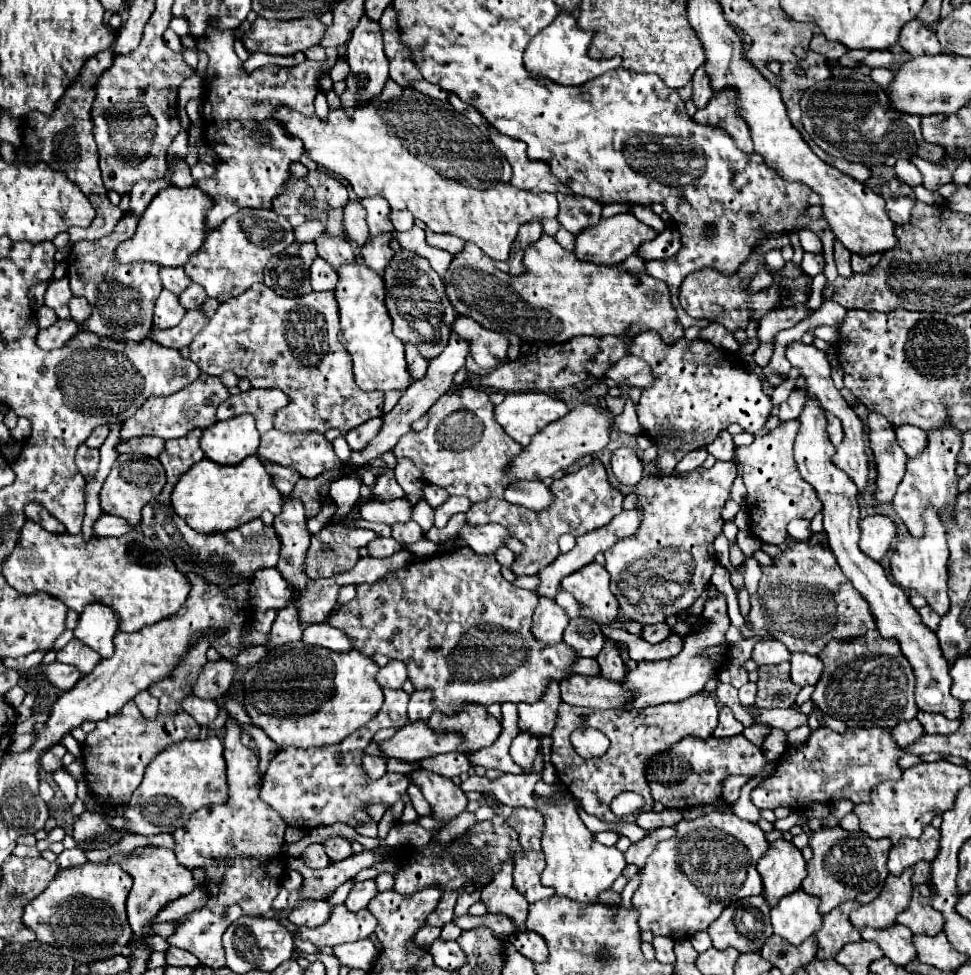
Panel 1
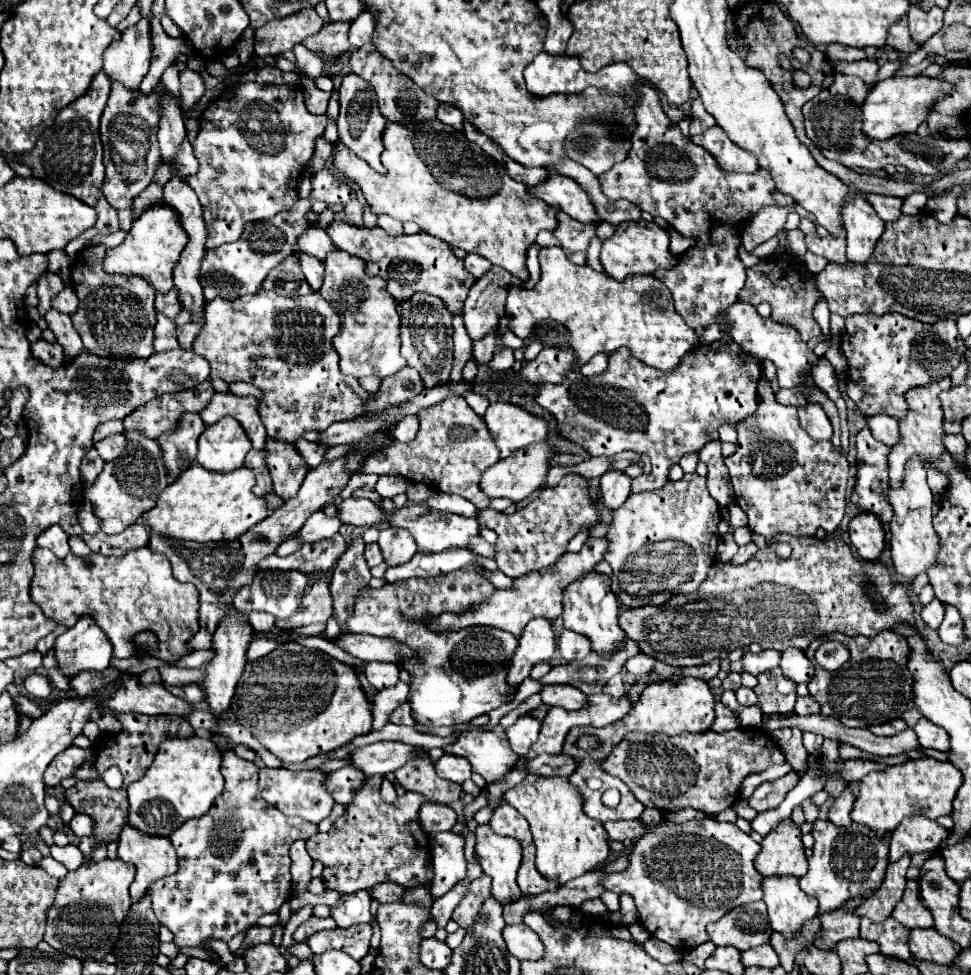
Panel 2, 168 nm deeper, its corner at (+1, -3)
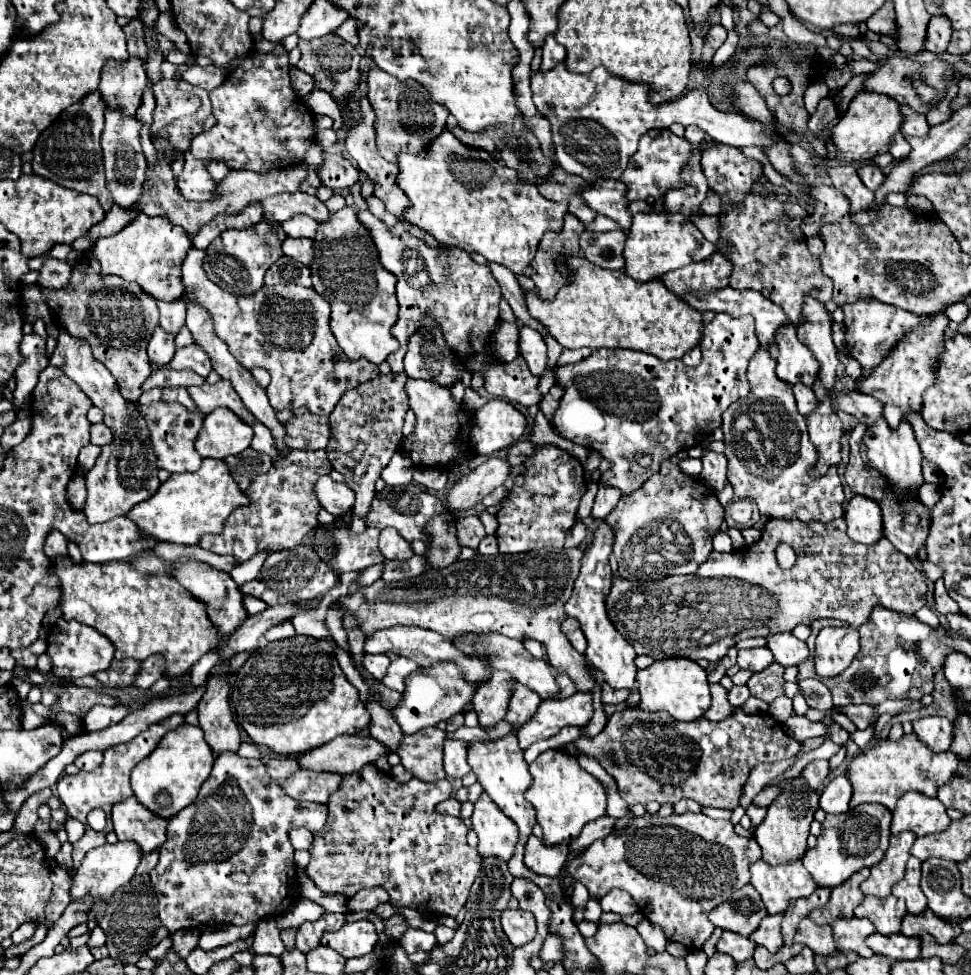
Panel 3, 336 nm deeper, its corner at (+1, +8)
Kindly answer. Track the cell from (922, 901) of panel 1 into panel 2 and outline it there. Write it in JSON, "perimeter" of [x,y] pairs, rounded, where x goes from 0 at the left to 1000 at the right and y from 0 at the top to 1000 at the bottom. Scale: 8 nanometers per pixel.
{"perimeter":[[[935,903],[931,919],[923,927],[923,931],[919,935],[919,942],[923,942],[925,946],[929,946],[935,952],[960,952],[962,950],[960,937],[956,935],[956,931],[950,929],[945,915],[947,915],[945,905]]]}

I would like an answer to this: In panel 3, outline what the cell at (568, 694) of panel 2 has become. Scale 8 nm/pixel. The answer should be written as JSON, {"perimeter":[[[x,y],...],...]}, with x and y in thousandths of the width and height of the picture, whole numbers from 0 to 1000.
{"perimeter":[[[513,649],[496,651],[498,657],[490,662],[492,670],[503,670],[509,686],[525,688],[531,698],[552,709],[558,717],[568,717],[577,711],[573,703],[568,682],[562,676],[550,676],[538,662],[538,657],[523,655]]]}

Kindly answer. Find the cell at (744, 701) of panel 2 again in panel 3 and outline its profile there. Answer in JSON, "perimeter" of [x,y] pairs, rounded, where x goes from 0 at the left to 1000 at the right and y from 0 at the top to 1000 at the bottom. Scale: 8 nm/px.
{"perimeter":[[[756,703],[752,709],[750,709],[750,715],[752,715],[752,721],[762,725],[768,721],[768,717],[772,715],[772,709],[770,709],[770,703]]]}

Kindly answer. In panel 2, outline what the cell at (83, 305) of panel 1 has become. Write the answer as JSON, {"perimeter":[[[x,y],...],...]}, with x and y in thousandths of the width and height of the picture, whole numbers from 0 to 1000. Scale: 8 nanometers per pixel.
{"perimeter":[[[68,293],[64,299],[60,299],[54,306],[54,316],[58,316],[60,320],[66,320],[66,322],[76,322],[80,316],[80,306],[76,302],[76,295]]]}

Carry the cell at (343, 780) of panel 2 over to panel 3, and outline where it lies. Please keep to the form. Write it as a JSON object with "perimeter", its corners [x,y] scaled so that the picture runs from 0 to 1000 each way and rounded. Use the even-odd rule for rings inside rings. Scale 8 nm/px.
{"perimeter":[[[311,789],[297,801],[297,805],[290,805],[290,809],[303,817],[303,819],[317,819],[317,822],[330,822],[336,824],[338,817],[348,811],[352,803],[350,793],[338,793],[338,791],[321,791]],[[323,817],[336,817],[336,819],[323,819]]]}

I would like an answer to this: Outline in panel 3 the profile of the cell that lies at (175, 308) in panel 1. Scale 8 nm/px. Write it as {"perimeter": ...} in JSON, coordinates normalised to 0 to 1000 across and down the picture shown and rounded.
{"perimeter":[[[161,335],[157,348],[152,350],[152,366],[154,366],[154,372],[171,374],[179,366],[179,360],[181,360],[179,344],[175,344],[169,337]]]}

